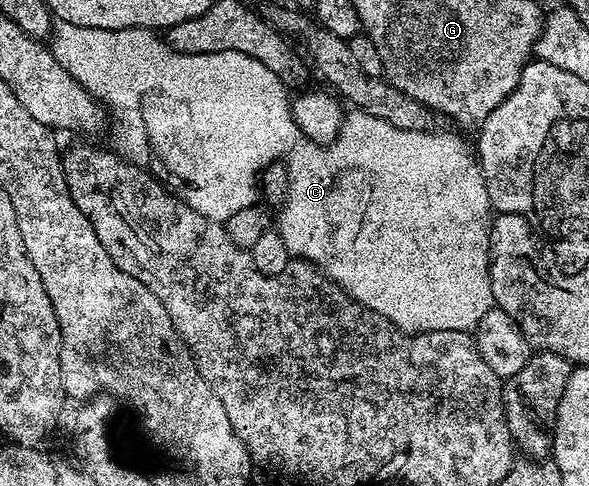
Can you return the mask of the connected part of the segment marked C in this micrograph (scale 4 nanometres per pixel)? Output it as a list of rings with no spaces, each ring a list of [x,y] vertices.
[[[57,21],[53,25],[50,35],[50,49],[54,60],[58,60],[58,64],[62,64],[62,68],[66,68],[66,72],[70,72],[70,76],[74,76],[74,80],[78,80],[78,84],[82,88],[86,88],[86,92],[90,92],[97,100],[104,103],[106,106],[110,102],[116,102],[116,110],[120,110],[120,98],[132,98],[132,102],[140,102],[140,112],[144,122],[144,138],[149,146],[151,155],[156,159],[158,158],[161,169],[168,174],[171,170],[176,170],[176,174],[180,174],[180,178],[188,178],[190,188],[180,186],[178,190],[178,196],[183,199],[188,206],[194,208],[196,212],[202,213],[208,219],[214,219],[216,222],[227,222],[230,216],[234,216],[237,211],[245,210],[246,208],[255,205],[258,201],[258,178],[267,169],[269,165],[275,165],[277,162],[283,162],[286,169],[286,178],[288,174],[288,199],[284,202],[284,207],[280,210],[280,218],[278,214],[278,229],[280,232],[280,238],[286,240],[286,248],[289,255],[293,259],[303,260],[305,262],[313,262],[314,265],[320,269],[322,273],[330,280],[334,280],[342,289],[351,296],[355,302],[361,302],[366,308],[370,308],[374,312],[378,312],[382,316],[386,316],[386,320],[390,320],[399,330],[404,331],[405,334],[425,334],[426,332],[434,332],[435,330],[467,330],[469,332],[475,331],[476,325],[482,320],[482,316],[486,316],[488,310],[493,309],[494,303],[492,301],[492,285],[490,284],[490,268],[488,263],[490,261],[490,251],[492,248],[492,228],[494,225],[494,207],[490,196],[488,195],[488,189],[486,188],[486,180],[484,179],[484,173],[480,167],[479,161],[474,153],[473,147],[468,146],[462,139],[458,138],[454,134],[432,134],[431,129],[427,130],[403,130],[402,128],[394,128],[394,124],[390,124],[386,120],[378,120],[378,116],[370,116],[366,112],[353,109],[351,113],[345,117],[340,131],[336,133],[336,139],[327,144],[321,144],[312,141],[311,138],[304,137],[304,131],[300,126],[292,119],[292,104],[290,101],[289,91],[286,89],[283,82],[278,80],[278,76],[274,76],[274,72],[271,72],[270,68],[266,67],[266,64],[262,64],[261,61],[254,60],[250,56],[246,56],[242,52],[234,52],[233,50],[223,50],[216,53],[202,53],[202,54],[180,54],[177,50],[173,50],[168,45],[167,41],[163,37],[158,36],[155,30],[141,30],[139,28],[135,30],[107,30],[106,28],[86,28],[85,26],[79,26],[78,24],[70,24],[69,22]]]

